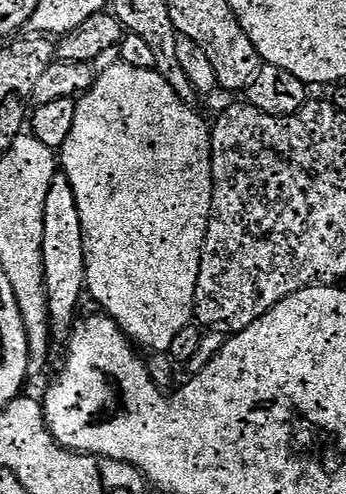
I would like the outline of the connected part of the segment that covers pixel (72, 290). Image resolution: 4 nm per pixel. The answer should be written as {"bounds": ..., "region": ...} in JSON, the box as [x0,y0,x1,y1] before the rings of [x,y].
{"bounds":[42,172,86,335],"region":[[[59,172],[48,192],[44,216],[44,244],[42,263],[46,273],[46,301],[50,303],[50,320],[55,335],[69,335],[78,310],[78,301],[86,290],[86,261],[84,260],[84,232],[80,224],[80,212],[76,208],[76,196],[66,175]]]}

